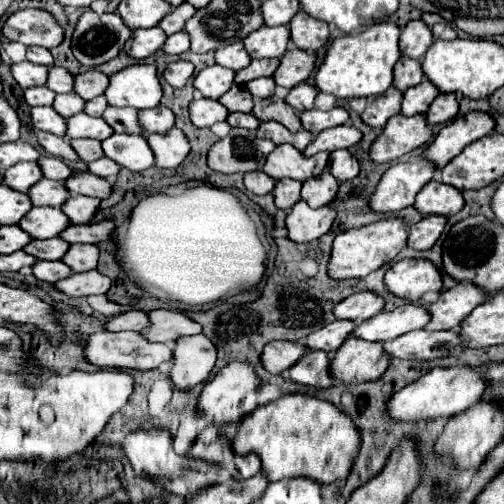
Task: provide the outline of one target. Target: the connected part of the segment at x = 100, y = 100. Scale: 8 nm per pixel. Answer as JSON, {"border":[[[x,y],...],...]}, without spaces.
{"border":[[[97,96],[95,100],[87,102],[85,112],[91,114],[91,116],[103,116],[103,112],[105,112],[107,106],[109,106],[109,104],[107,104],[107,98],[105,98],[105,96]]]}

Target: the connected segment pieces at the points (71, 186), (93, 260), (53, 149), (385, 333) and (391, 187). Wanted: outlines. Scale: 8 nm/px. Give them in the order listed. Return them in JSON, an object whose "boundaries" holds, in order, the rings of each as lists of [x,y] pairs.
{"boundaries":[[[[75,172],[65,180],[65,186],[71,194],[83,194],[83,196],[95,196],[95,198],[107,198],[113,190],[113,184],[109,180],[103,180],[101,176],[95,176],[91,172]]],[[[75,244],[63,256],[63,262],[73,272],[93,270],[93,268],[97,268],[97,260],[99,260],[99,248],[95,244]]],[[[37,132],[37,138],[39,138],[39,144],[55,158],[61,158],[61,160],[71,160],[71,162],[77,162],[79,156],[77,152],[71,148],[71,144],[65,140],[65,138],[59,138],[55,134],[49,134],[49,132]]],[[[405,304],[399,306],[391,312],[381,312],[379,316],[373,316],[371,320],[365,320],[355,328],[351,336],[363,338],[363,340],[393,340],[397,336],[403,336],[405,332],[425,328],[427,322],[431,320],[431,314],[427,308],[417,306],[417,304]]],[[[413,156],[409,162],[391,166],[371,196],[371,208],[377,212],[399,212],[411,206],[417,192],[433,180],[435,170],[435,164],[429,164],[425,156]]]]}

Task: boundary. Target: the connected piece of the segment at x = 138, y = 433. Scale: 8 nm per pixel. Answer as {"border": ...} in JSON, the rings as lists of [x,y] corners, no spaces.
{"border":[[[163,428],[135,430],[123,440],[121,446],[137,474],[143,474],[143,476],[149,474],[149,478],[159,480],[169,492],[175,492],[179,496],[187,496],[201,488],[211,486],[221,472],[219,464],[207,464],[205,460],[191,460],[191,456],[179,456],[173,448],[173,436]]]}

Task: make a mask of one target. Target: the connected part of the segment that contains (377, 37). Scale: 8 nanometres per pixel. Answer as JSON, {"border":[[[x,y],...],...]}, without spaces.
{"border":[[[383,20],[367,26],[363,32],[335,38],[331,48],[327,50],[325,62],[315,76],[317,88],[321,92],[333,94],[335,98],[361,98],[383,94],[393,84],[393,66],[401,56],[397,44],[399,34],[401,28],[395,22]]]}

